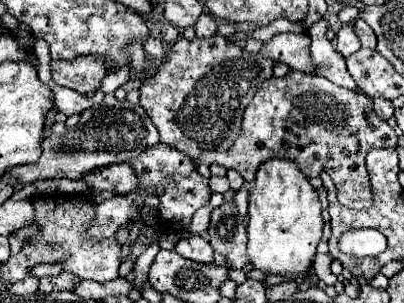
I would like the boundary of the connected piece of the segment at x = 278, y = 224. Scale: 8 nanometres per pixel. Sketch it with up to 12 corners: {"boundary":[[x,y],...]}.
{"boundary":[[270,159],[248,201],[254,269],[304,283],[322,237],[298,167]]}

